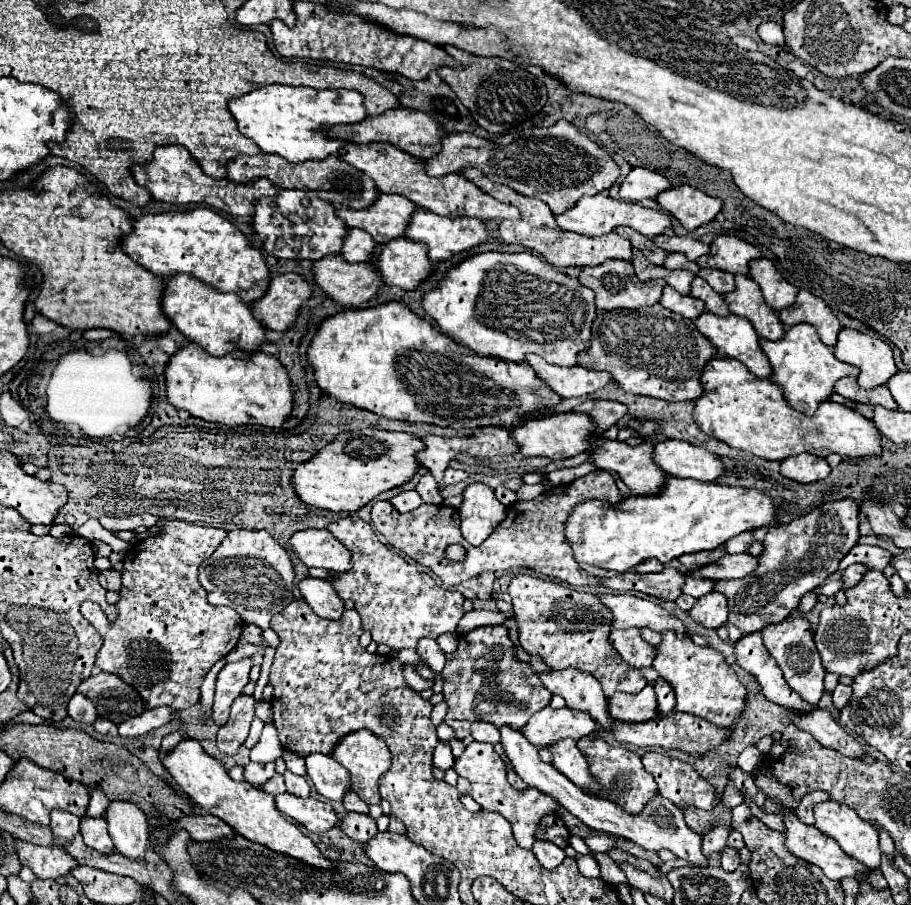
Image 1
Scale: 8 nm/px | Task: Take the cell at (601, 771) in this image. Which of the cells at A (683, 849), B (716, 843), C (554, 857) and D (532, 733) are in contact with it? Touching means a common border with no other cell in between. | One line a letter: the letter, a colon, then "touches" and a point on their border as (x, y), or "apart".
A: touches (624, 808)
B: apart
C: apart
D: touches (586, 736)

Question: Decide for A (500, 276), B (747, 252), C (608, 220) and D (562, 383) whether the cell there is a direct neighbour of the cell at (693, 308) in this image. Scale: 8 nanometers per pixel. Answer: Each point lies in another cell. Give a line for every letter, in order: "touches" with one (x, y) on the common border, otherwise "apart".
A: touches (590, 338)
B: apart
C: apart
D: touches (598, 370)

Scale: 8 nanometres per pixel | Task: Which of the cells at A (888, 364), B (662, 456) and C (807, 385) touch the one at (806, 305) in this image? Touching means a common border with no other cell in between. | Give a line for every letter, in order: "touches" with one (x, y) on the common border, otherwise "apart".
A: touches (836, 338)
B: apart
C: touches (815, 330)

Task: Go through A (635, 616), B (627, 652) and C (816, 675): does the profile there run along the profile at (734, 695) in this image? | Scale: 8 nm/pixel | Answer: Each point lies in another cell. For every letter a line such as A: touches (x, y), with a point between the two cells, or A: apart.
A: touches (675, 635)
B: touches (655, 656)
C: apart

